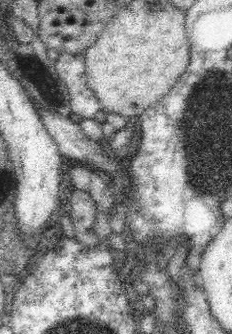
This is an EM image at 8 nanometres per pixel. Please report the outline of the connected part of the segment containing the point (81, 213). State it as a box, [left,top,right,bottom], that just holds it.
[69,188,101,247]

